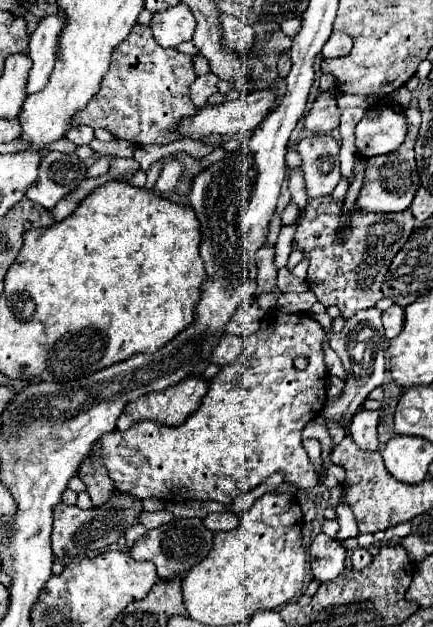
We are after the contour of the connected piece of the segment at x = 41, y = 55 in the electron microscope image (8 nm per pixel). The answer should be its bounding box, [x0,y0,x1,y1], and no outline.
[25,16,63,94]

